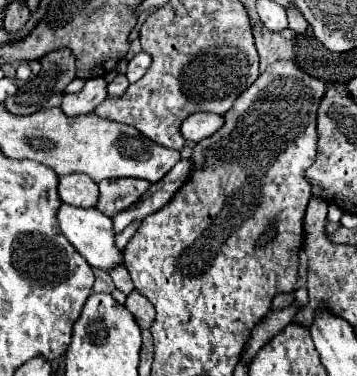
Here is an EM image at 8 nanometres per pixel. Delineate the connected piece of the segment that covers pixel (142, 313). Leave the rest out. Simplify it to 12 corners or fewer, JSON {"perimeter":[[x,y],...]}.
{"perimeter":[[137,291],[127,295],[125,307],[141,329],[149,329],[155,307]]}

